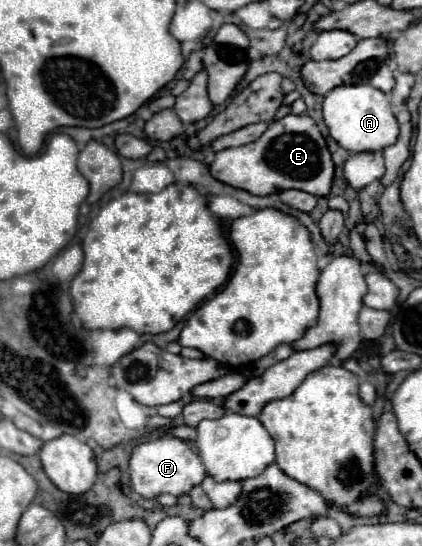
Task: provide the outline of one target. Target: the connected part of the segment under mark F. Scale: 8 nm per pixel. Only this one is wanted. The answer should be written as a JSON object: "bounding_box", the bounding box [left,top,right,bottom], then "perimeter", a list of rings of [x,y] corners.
{"bounding_box":[128,436,206,498],"perimeter":[[[162,436],[162,438],[138,444],[132,450],[128,472],[130,472],[132,488],[144,498],[156,498],[162,492],[168,492],[174,496],[188,494],[190,488],[200,484],[206,476],[200,456],[184,440],[174,436]]]}

